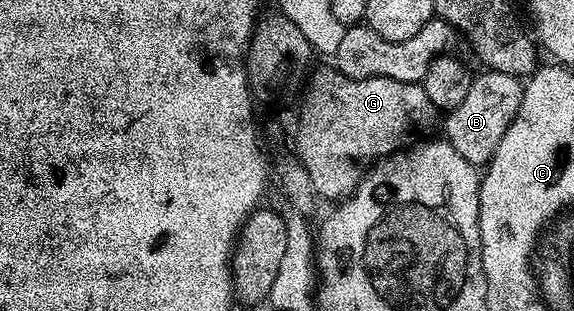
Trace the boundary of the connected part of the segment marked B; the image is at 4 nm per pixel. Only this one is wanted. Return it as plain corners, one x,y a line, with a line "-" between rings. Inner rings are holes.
484,69
482,73
472,77
465,101
446,115
446,141
451,142
453,148
457,148
457,152
461,152
461,156
465,156
465,160
476,168
486,167
497,152
501,138
517,116
517,108
521,108
524,88
524,83
511,74
489,69

